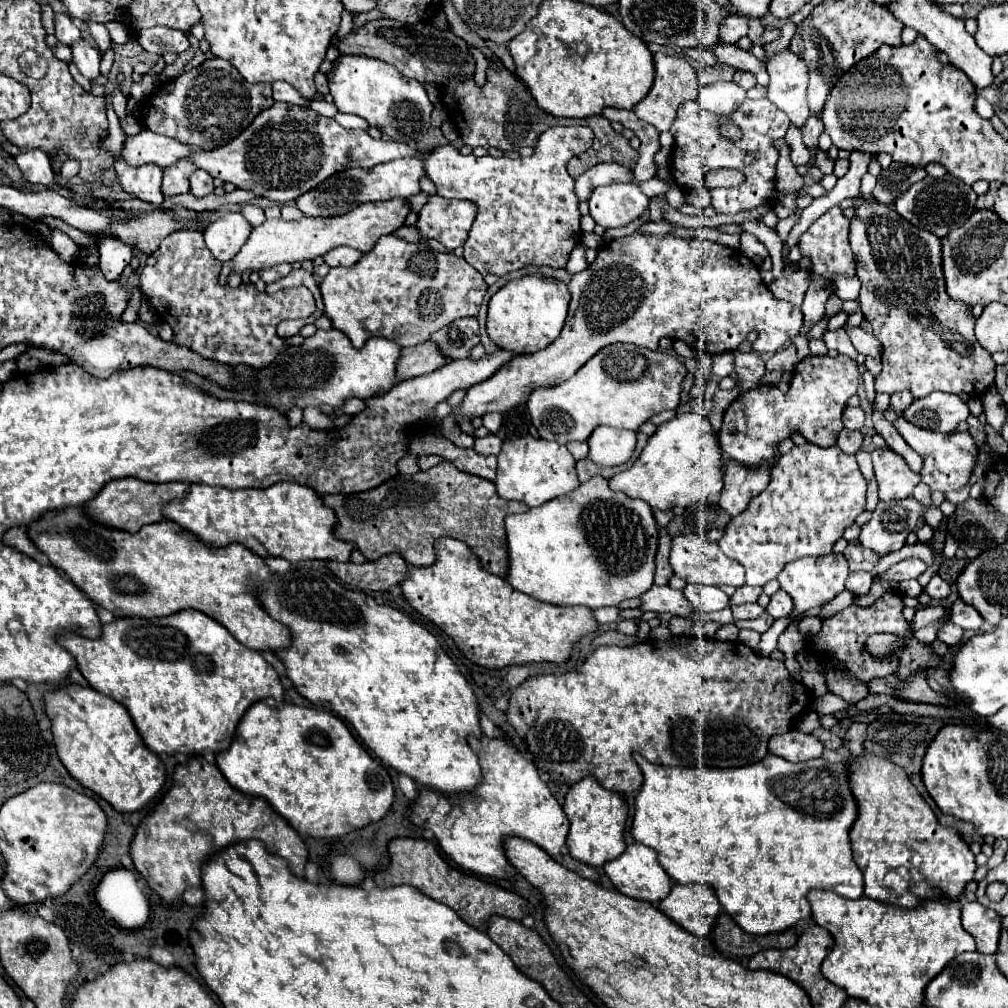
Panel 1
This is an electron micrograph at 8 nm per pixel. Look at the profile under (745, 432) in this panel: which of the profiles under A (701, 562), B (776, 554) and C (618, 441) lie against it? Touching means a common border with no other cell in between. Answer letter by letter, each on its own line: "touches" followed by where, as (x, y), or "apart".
A: apart
B: touches (820, 446)
C: apart

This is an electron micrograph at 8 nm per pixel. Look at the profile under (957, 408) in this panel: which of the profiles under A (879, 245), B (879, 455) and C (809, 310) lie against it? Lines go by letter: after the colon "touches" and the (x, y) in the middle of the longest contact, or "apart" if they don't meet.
A: touches (938, 391)
B: apart
C: apart

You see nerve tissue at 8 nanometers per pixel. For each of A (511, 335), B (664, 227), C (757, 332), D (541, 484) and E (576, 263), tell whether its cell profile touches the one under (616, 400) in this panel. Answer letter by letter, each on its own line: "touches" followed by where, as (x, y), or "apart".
A: apart
B: apart
C: touches (585, 363)
D: touches (553, 440)
E: apart

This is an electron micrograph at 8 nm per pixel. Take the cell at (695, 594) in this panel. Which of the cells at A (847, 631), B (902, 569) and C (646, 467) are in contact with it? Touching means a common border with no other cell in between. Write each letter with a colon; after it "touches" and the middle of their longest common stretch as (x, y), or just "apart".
A: apart
B: apart
C: apart

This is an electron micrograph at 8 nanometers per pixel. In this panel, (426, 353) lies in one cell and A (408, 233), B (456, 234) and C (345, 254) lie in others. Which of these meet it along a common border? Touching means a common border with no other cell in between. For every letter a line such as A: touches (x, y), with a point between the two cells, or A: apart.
A: apart
B: apart
C: apart

